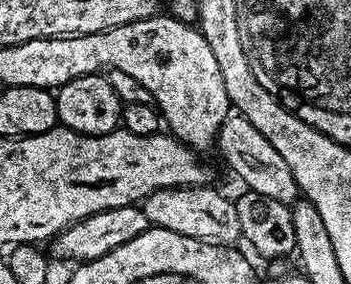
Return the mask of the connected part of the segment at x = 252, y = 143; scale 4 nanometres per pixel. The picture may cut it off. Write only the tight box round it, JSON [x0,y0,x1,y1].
[217,113,300,206]

